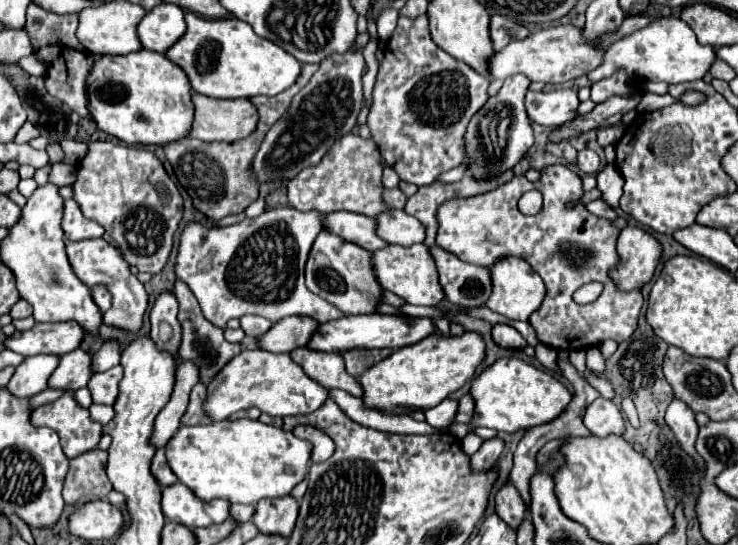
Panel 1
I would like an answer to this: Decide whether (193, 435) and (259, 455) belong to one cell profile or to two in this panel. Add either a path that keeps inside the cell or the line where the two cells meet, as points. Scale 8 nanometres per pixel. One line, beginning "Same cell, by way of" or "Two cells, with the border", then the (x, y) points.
Same cell, by way of (228, 446)

